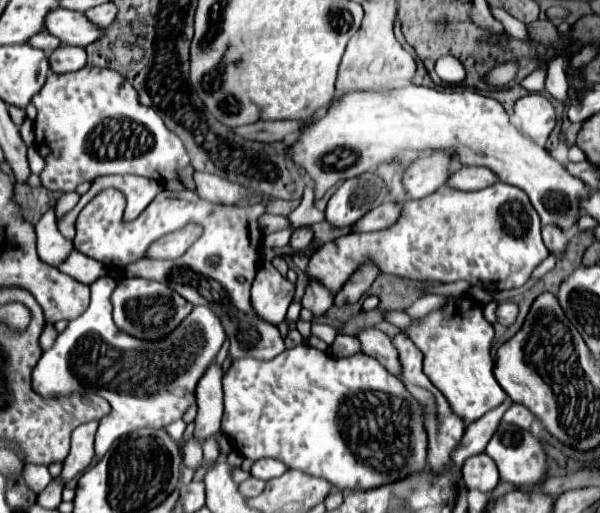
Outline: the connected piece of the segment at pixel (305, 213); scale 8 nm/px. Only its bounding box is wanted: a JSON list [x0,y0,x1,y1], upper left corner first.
[289,188,325,228]

